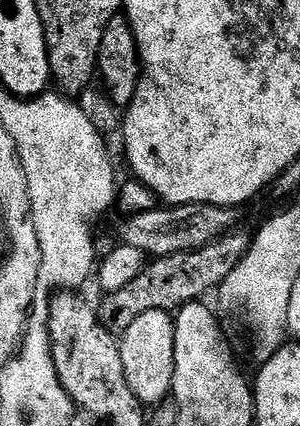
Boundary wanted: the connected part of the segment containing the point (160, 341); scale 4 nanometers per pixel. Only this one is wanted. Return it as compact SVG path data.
M167 310L145 312L138 316L130 328L126 328L119 339L122 352L122 368L126 372L126 384L130 384L130 392L145 407L155 407L157 403L167 399L172 393L174 380L174 338L176 323L173 315Z

